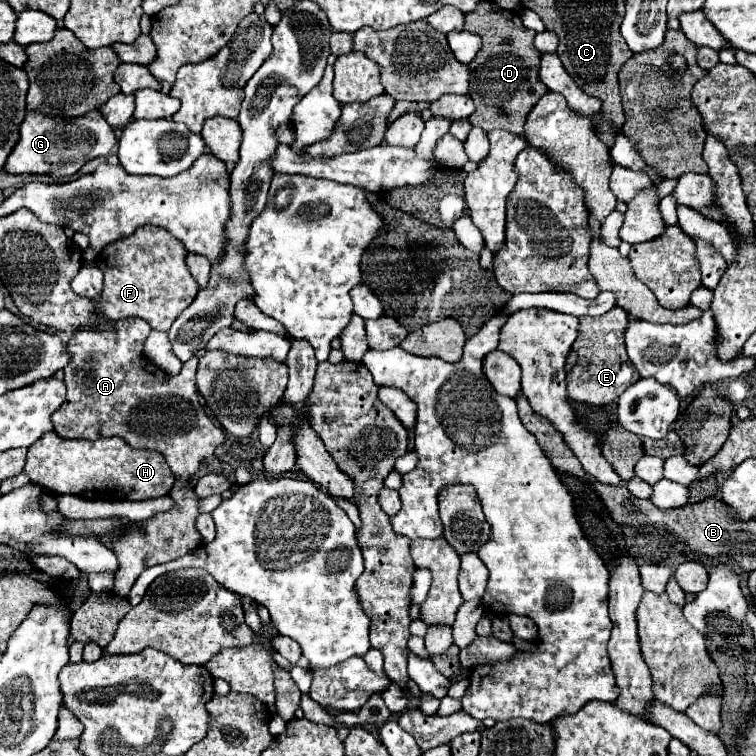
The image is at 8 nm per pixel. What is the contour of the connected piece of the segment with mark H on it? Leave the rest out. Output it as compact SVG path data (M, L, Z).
M46 432L38 442L28 448L24 472L34 484L44 486L52 494L72 494L82 498L102 498L102 500L148 500L166 496L174 484L174 474L170 472L166 460L158 452L134 450L122 438L102 438L102 440L64 440L56 432Z

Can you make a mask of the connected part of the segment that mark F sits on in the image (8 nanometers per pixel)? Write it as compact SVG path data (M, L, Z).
M140 226L134 234L108 244L96 258L104 272L100 312L112 320L138 316L150 322L152 330L170 330L172 322L198 294L198 284L186 268L186 254L182 242L158 226Z

